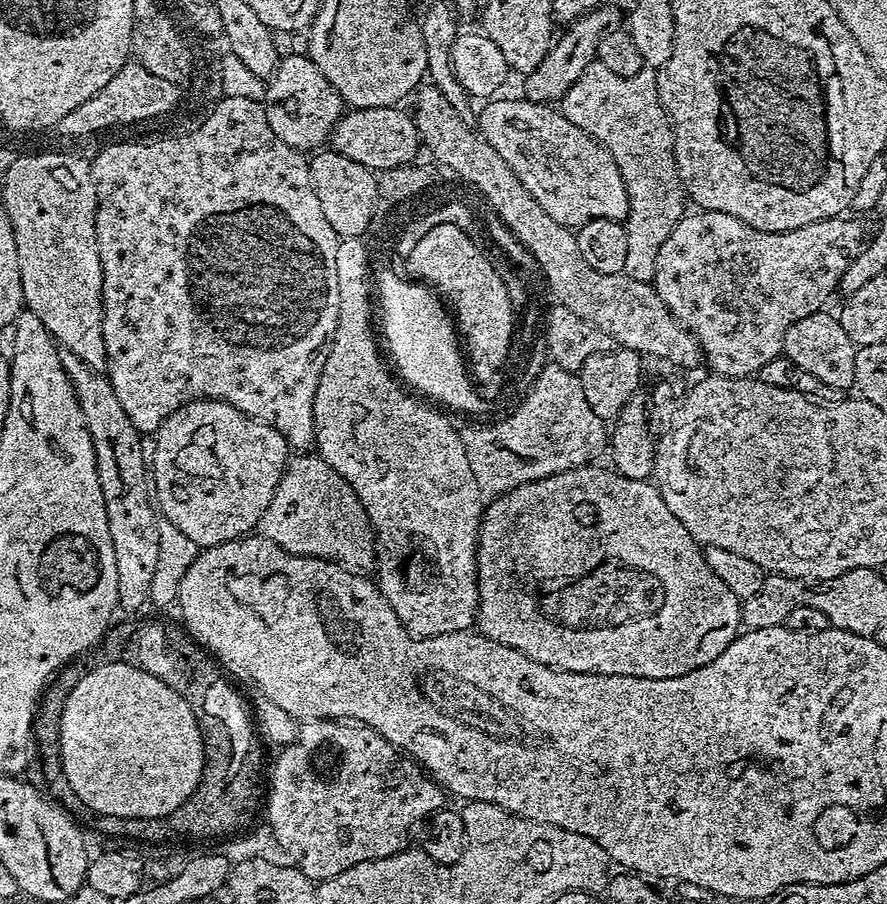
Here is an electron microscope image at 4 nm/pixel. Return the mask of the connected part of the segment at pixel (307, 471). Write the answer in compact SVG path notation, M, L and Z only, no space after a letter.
M296 454L289 459L258 532L290 554L333 560L353 570L376 566L376 536L358 494L318 454Z

